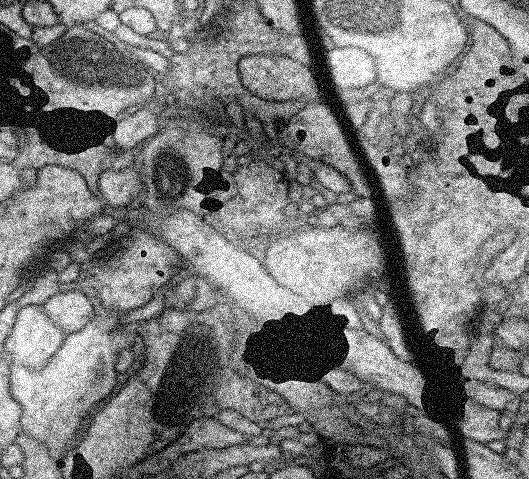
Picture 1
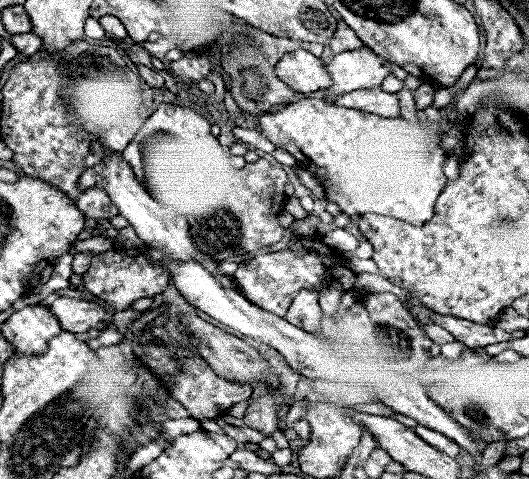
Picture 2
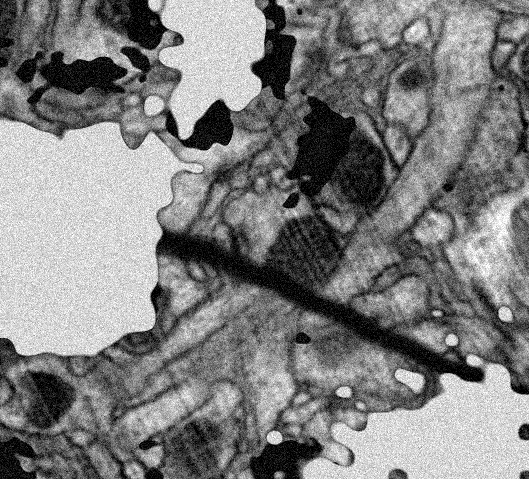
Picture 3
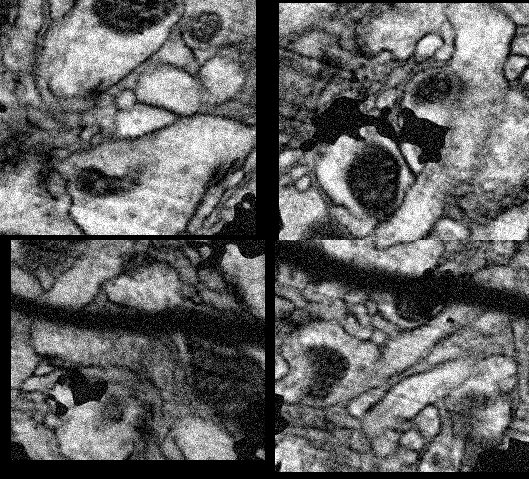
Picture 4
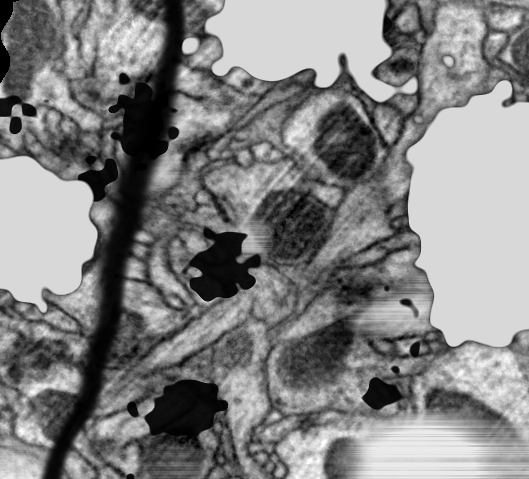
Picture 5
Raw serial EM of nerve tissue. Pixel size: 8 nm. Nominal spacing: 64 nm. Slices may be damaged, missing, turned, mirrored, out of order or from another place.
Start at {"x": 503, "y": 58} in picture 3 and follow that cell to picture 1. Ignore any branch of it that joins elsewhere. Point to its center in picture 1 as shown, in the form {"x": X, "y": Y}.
{"x": 43, "y": 35}

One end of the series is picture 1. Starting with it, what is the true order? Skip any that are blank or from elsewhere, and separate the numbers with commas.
1, 2, 4, 3, 5

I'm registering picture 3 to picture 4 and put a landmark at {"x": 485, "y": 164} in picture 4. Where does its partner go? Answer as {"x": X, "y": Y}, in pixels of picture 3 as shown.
{"x": 470, "y": 149}

